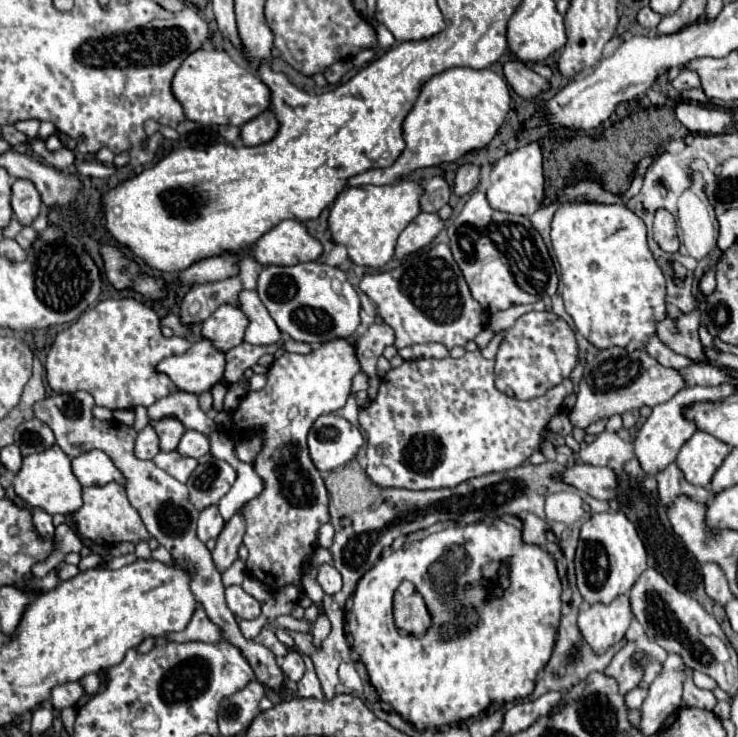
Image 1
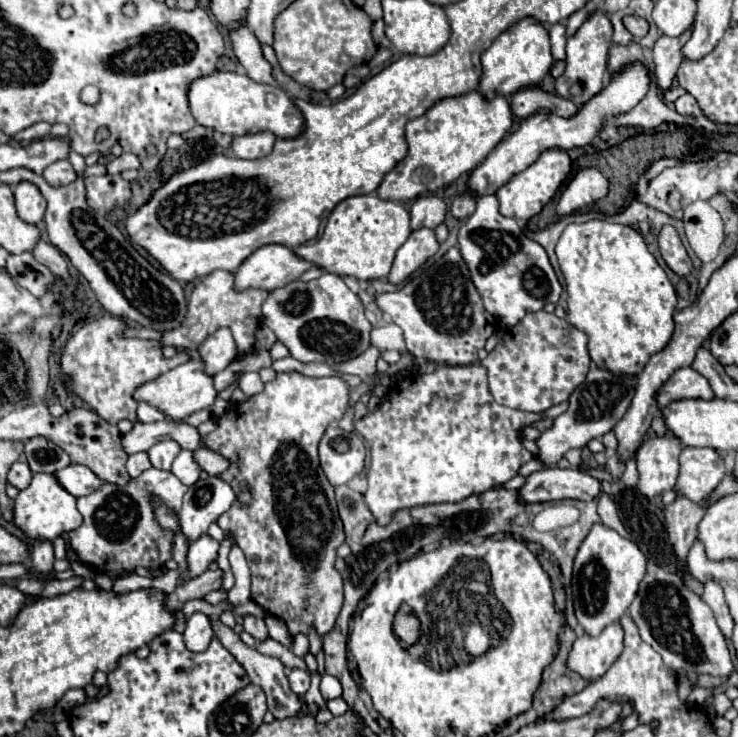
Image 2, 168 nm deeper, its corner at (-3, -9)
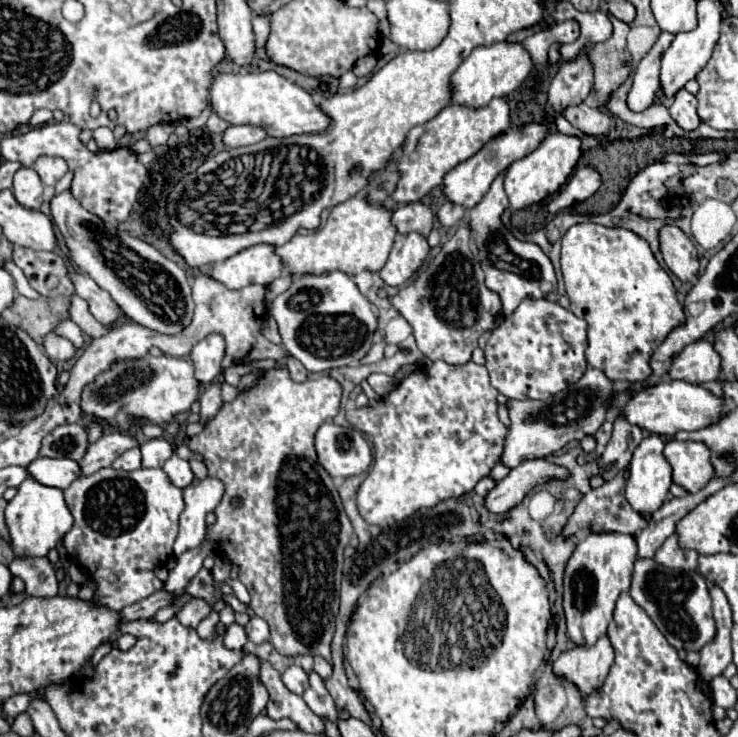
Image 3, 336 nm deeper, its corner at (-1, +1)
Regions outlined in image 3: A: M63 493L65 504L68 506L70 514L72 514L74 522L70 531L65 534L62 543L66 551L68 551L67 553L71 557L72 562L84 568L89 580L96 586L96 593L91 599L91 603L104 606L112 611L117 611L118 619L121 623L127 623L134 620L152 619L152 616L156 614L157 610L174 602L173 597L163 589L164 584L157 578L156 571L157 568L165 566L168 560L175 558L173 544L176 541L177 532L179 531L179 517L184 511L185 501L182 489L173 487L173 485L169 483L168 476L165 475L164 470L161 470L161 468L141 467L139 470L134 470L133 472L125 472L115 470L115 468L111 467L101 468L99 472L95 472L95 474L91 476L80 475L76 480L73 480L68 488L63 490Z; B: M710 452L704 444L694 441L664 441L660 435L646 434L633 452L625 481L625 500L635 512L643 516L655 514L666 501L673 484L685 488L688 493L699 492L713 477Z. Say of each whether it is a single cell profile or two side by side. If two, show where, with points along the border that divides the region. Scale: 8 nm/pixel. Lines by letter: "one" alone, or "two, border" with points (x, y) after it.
A: two, border (162, 589), (134, 603), (125, 605), (117, 611)
B: two, border (665, 441), (662, 452), (663, 457), (671, 468), (671, 481), (673, 483)

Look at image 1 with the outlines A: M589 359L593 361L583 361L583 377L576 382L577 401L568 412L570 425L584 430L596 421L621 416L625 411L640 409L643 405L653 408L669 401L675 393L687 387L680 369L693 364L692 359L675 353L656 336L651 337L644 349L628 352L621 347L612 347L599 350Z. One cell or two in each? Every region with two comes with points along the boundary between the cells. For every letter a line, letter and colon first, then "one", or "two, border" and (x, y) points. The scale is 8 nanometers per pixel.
A: two, border (645, 348), (649, 354), (664, 366), (679, 370)

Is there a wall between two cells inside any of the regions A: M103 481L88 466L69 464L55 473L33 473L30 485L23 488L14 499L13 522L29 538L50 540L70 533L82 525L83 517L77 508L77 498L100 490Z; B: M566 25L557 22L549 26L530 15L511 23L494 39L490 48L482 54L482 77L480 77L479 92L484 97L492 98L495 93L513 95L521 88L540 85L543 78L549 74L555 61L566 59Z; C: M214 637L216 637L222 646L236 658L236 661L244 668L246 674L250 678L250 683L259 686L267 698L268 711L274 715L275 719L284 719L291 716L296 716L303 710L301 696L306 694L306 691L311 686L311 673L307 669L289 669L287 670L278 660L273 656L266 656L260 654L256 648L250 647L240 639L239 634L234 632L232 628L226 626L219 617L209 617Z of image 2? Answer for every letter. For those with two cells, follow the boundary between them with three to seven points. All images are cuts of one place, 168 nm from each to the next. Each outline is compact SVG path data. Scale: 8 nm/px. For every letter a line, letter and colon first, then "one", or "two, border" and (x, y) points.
A: two, border (55, 473), (55, 478), (76, 498)
B: two, border (548, 26), (550, 51), (555, 60)
C: two, border (288, 670), (286, 676), (289, 687), (299, 698)

